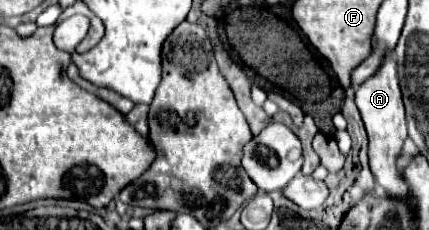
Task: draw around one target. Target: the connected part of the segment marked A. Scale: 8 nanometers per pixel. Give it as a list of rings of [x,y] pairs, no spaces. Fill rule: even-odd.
[[[391,51],[385,53],[377,73],[355,89],[355,105],[361,111],[369,135],[369,165],[377,185],[381,185],[387,191],[387,195],[407,199],[409,197],[407,183],[403,183],[401,171],[395,167],[395,159],[399,157],[403,141],[407,137],[407,123],[405,123],[405,107],[403,107],[399,79],[397,79],[397,63]]]

